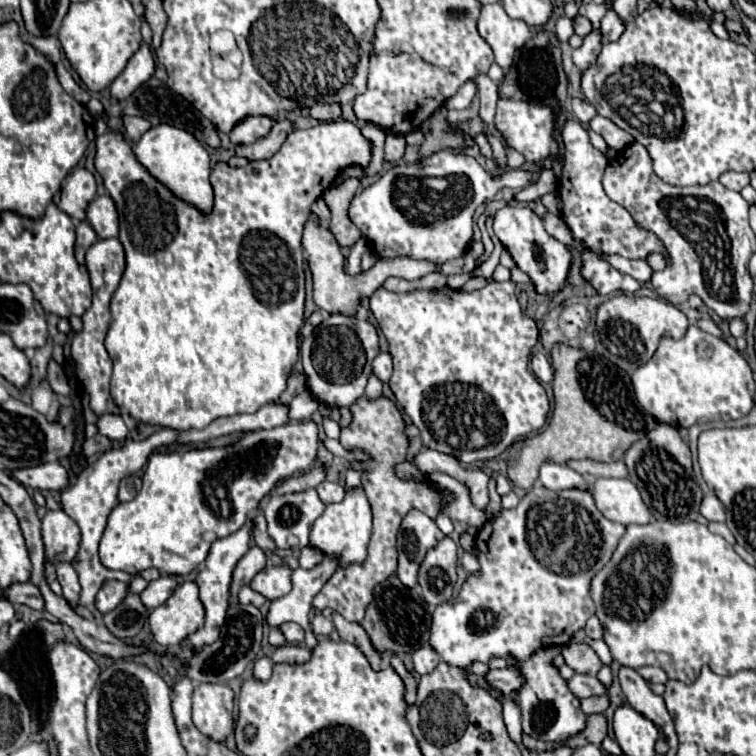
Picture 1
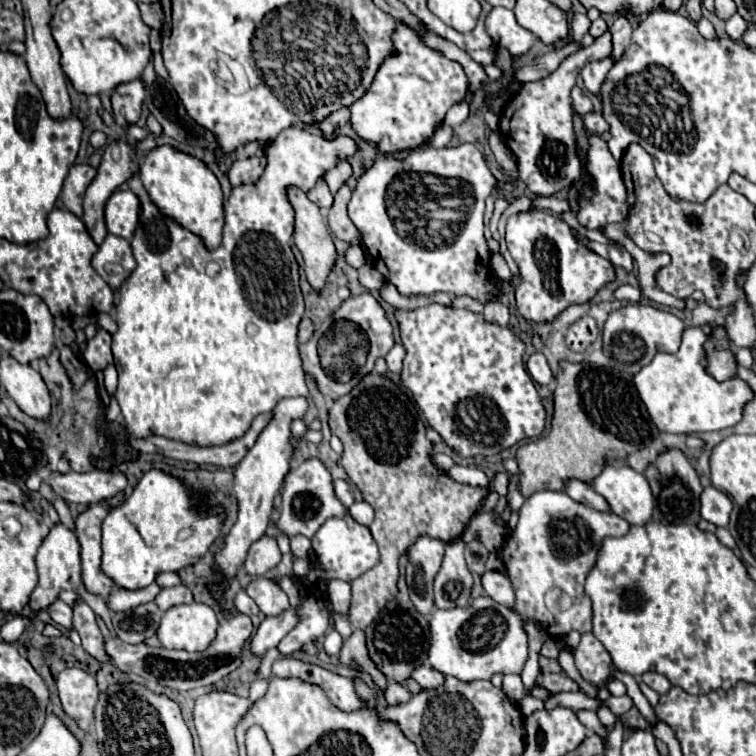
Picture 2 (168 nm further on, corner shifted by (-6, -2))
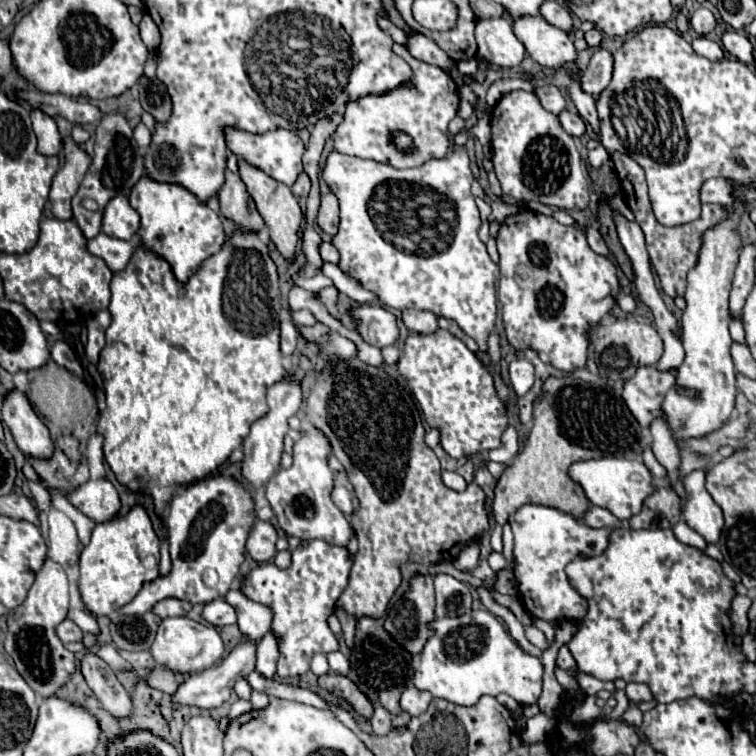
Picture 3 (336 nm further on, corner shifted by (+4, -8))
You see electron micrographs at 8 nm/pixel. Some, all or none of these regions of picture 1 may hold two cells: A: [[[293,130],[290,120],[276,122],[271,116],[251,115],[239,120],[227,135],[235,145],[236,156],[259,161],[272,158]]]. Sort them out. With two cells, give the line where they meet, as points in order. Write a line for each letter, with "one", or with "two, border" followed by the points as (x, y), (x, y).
A: two, border (276, 122), (263, 137), (251, 143), (238, 143), (235, 145)

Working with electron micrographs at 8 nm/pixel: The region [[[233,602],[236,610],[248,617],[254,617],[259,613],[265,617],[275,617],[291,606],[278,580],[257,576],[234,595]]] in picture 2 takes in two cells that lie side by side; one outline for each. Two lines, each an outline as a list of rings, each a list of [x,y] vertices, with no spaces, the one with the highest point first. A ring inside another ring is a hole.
[[[255,576],[255,579],[244,589],[245,594],[256,602],[260,613],[265,617],[278,616],[291,606],[288,596],[276,579]]]
[[[242,589],[238,594],[234,595],[234,606],[239,613],[245,614],[248,617],[254,617],[260,613],[256,602],[252,601],[252,598],[245,594],[245,589]]]

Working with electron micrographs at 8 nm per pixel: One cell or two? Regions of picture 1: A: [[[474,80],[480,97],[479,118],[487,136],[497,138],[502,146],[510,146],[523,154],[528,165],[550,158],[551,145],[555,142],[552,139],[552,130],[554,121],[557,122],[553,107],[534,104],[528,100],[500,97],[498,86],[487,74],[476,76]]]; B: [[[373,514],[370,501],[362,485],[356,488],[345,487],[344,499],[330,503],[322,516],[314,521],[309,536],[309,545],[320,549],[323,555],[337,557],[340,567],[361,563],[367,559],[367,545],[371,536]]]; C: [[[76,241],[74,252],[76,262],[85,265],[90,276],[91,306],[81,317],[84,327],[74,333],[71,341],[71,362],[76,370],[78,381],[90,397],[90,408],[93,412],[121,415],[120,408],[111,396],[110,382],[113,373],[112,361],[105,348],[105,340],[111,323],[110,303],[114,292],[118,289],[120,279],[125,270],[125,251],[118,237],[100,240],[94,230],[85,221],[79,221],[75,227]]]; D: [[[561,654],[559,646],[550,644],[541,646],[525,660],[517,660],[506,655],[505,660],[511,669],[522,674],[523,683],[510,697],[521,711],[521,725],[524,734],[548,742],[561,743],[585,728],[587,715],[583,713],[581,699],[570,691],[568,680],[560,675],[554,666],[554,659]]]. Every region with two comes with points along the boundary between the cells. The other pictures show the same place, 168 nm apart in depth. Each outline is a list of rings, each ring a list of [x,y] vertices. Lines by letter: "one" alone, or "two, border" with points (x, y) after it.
A: two, border (499, 96), (496, 101), (495, 122), (498, 130), (509, 145)
B: one
C: two, border (99, 239), (85, 252), (85, 264)
D: one

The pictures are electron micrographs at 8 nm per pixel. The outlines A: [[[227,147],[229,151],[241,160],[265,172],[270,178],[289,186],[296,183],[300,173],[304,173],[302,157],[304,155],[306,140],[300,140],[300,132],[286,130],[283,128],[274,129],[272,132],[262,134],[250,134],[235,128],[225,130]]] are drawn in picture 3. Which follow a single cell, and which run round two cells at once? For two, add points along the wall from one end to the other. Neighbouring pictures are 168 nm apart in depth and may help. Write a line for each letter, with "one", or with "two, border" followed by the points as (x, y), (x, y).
A: one

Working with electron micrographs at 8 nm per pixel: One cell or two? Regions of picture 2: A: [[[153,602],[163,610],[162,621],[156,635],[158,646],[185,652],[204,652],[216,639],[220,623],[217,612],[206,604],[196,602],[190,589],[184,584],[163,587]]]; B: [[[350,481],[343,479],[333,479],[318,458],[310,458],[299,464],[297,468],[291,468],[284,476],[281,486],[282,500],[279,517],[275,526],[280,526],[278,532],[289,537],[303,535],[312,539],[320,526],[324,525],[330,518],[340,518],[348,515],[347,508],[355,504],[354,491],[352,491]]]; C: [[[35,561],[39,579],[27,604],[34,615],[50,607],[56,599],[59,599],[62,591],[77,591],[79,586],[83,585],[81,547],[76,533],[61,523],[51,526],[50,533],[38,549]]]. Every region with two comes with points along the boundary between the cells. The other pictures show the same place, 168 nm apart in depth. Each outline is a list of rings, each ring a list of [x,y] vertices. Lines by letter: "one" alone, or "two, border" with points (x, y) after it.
A: two, border (195, 601), (173, 605), (163, 611)
B: two, border (333, 479), (332, 485), (335, 495), (346, 509)
C: one

